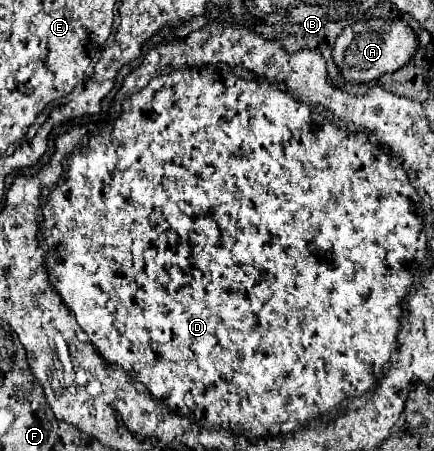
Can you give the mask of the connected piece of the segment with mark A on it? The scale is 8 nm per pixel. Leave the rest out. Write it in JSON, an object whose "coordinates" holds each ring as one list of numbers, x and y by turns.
{"coordinates":[[372,18,346,26,334,44,334,62,348,82,370,82,386,72,396,72,418,52,416,32,400,18]]}

